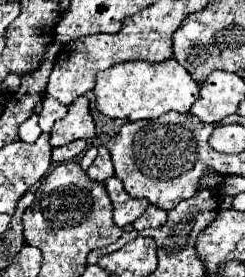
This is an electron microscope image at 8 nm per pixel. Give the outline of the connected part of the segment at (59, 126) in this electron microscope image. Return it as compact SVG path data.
M78 96L70 106L68 114L54 122L54 128L50 132L50 144L64 146L72 140L90 140L96 134L96 124L90 114L90 100L86 96Z

